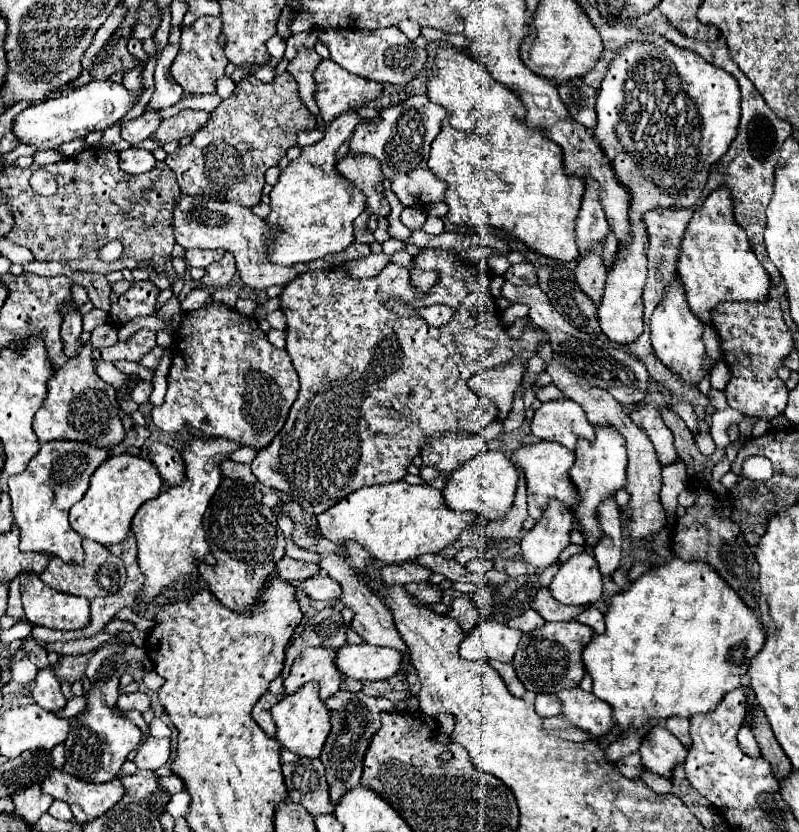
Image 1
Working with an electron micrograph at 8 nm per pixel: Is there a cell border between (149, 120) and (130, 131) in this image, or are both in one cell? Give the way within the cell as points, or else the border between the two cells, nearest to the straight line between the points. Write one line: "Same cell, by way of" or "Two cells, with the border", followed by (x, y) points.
Same cell, by way of (143, 130)

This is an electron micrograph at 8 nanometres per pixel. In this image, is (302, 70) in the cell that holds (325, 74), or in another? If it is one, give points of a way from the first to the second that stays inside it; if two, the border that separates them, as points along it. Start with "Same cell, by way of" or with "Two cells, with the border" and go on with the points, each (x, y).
Two cells, with the border (319, 118), (318, 106), (314, 99), (316, 84), (313, 80), (313, 72), (322, 62), (322, 59)

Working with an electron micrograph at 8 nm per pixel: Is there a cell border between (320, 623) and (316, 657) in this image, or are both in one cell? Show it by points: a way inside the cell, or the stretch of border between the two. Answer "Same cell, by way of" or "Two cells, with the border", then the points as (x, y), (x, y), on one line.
Two cells, with the border (284, 679), (290, 674), (293, 662), (307, 648), (323, 647), (336, 649)

